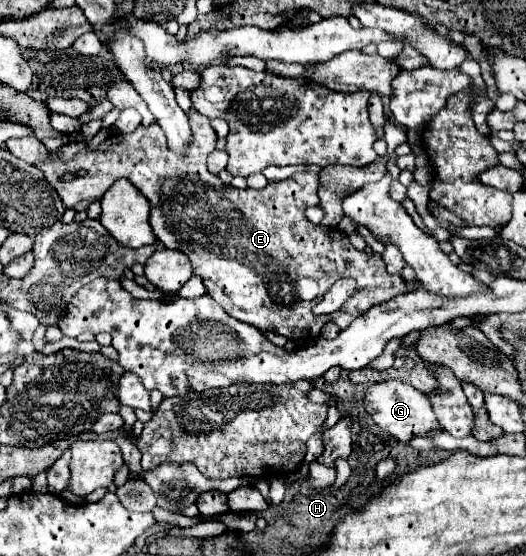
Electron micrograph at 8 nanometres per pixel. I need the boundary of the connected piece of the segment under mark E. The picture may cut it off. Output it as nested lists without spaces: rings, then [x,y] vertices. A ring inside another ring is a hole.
[[[193,108],[187,112],[189,114],[189,124],[193,130],[193,140],[187,156],[179,160],[179,156],[171,156],[167,152],[167,142],[163,136],[163,130],[157,124],[151,124],[151,128],[139,126],[131,134],[109,134],[105,142],[97,146],[97,150],[83,150],[75,160],[71,162],[61,162],[61,160],[45,160],[39,164],[41,172],[45,174],[47,182],[57,190],[61,196],[63,204],[67,208],[73,208],[81,200],[101,200],[105,190],[117,180],[117,178],[127,178],[131,184],[141,190],[141,194],[151,202],[151,228],[157,236],[157,240],[165,248],[177,248],[185,252],[193,264],[193,272],[199,274],[205,282],[207,294],[219,302],[219,306],[233,318],[247,322],[263,332],[277,332],[281,336],[287,336],[289,340],[299,340],[299,314],[303,310],[307,318],[305,334],[319,334],[315,328],[311,328],[311,308],[315,302],[321,300],[321,296],[341,278],[355,278],[357,280],[357,290],[349,298],[349,308],[345,312],[339,310],[335,316],[329,316],[331,322],[339,324],[339,328],[345,328],[351,324],[351,320],[361,314],[361,304],[383,304],[399,294],[405,294],[409,290],[407,282],[401,276],[393,276],[385,270],[385,264],[381,256],[373,254],[367,256],[365,252],[359,252],[357,248],[351,246],[347,234],[335,228],[325,228],[311,224],[305,218],[305,210],[309,206],[319,204],[317,196],[317,172],[313,170],[299,170],[287,180],[281,182],[269,182],[263,190],[237,190],[233,186],[227,186],[219,180],[219,176],[211,174],[205,164],[207,152],[215,150],[217,134],[211,128],[211,120]],[[85,168],[87,174],[77,176],[77,172]],[[63,174],[75,174],[73,180],[63,180]]]

